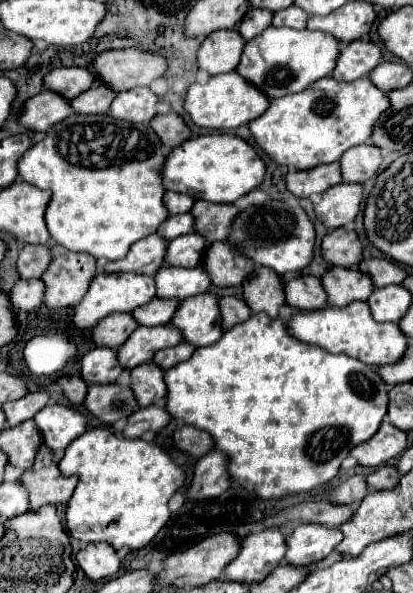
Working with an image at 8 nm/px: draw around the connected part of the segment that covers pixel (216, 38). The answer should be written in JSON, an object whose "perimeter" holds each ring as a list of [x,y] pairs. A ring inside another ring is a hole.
{"perimeter":[[[236,29],[210,33],[198,49],[198,69],[208,71],[210,75],[230,73],[240,61],[244,43],[246,41],[238,35]]]}

